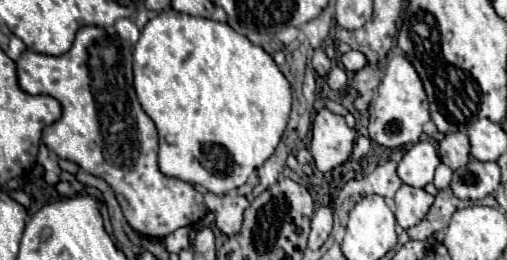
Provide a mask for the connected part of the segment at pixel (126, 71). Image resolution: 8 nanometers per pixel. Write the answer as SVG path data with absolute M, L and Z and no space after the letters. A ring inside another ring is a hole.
M84 27L78 29L72 49L64 55L42 55L34 51L24 51L22 57L16 61L18 65L18 81L20 87L30 95L50 95L60 101L62 117L56 125L48 125L42 131L44 145L54 151L60 159L72 161L82 167L86 173L102 177L114 191L124 219L128 225L152 239L164 239L166 235L174 233L180 227L192 227L206 215L204 195L186 181L166 177L158 169L158 133L154 121L144 113L140 107L134 85L132 85L132 45L118 37L114 27Z

